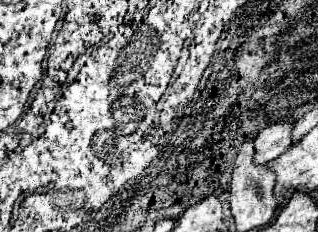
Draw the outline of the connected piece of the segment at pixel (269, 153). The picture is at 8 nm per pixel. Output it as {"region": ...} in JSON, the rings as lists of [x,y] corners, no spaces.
{"region":[[[295,120],[289,122],[277,122],[259,132],[255,138],[255,162],[267,164],[275,158],[279,158],[291,144],[291,132],[293,132]]]}

